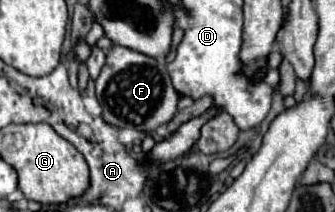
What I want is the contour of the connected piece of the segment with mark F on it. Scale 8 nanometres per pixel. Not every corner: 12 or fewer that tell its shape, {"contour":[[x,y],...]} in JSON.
{"contour":[[123,46],[95,82],[105,120],[155,132],[177,112],[163,60]]}

